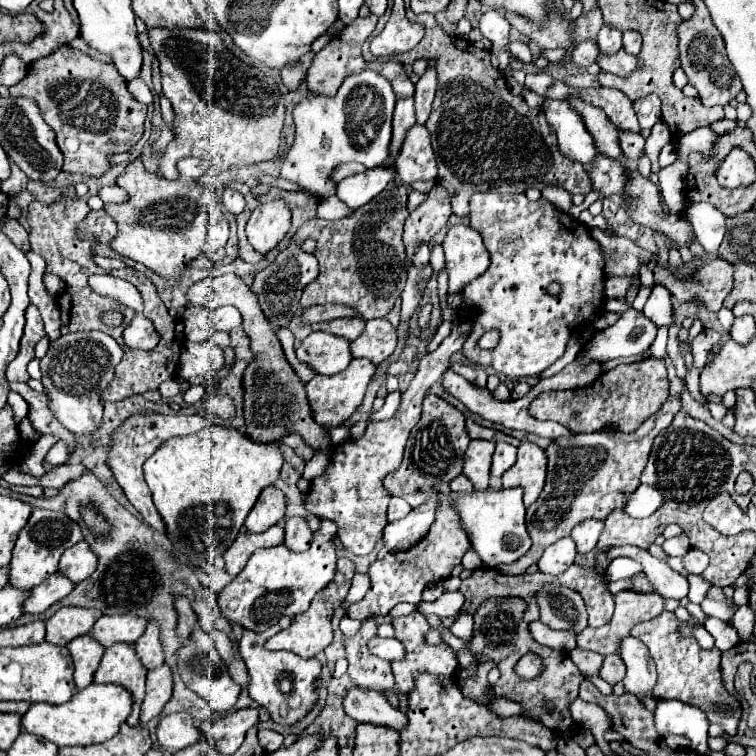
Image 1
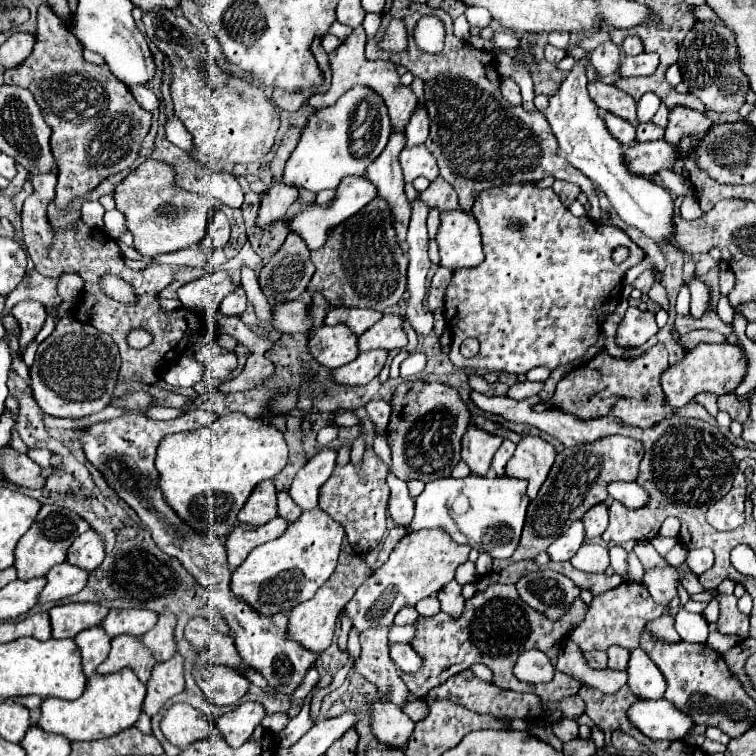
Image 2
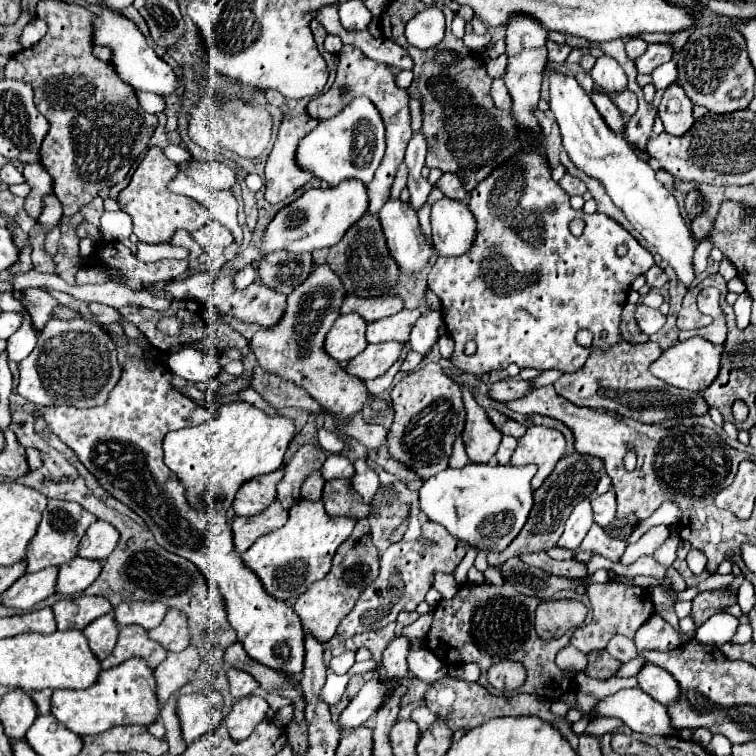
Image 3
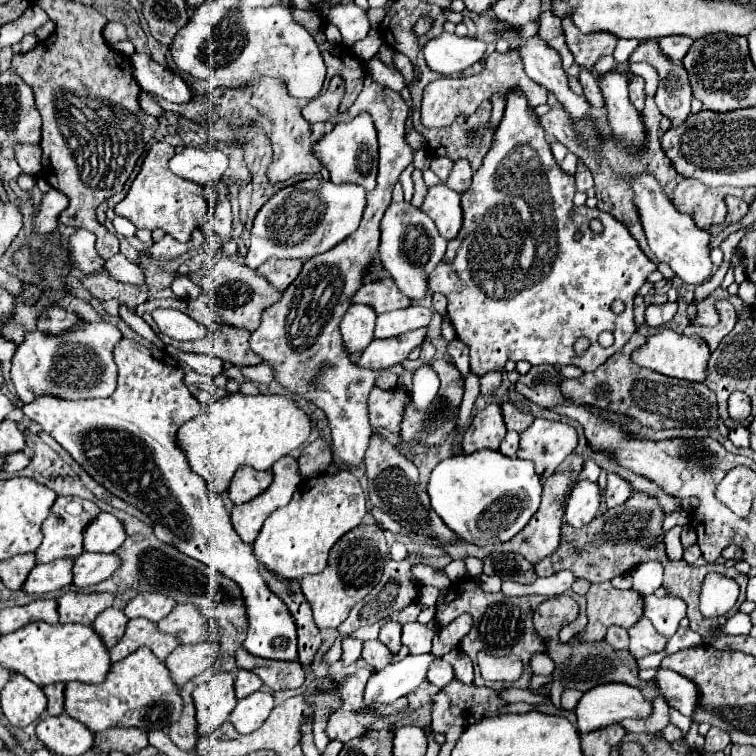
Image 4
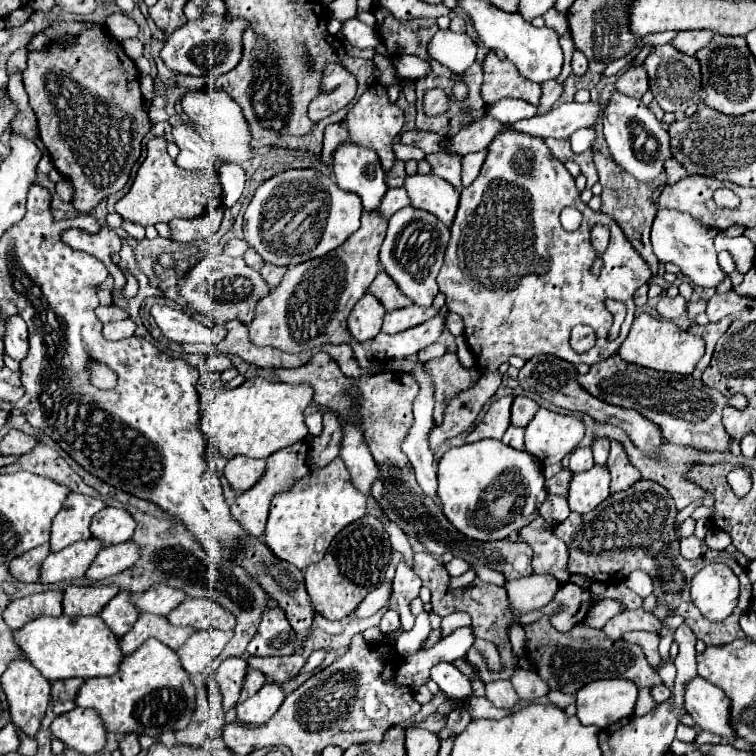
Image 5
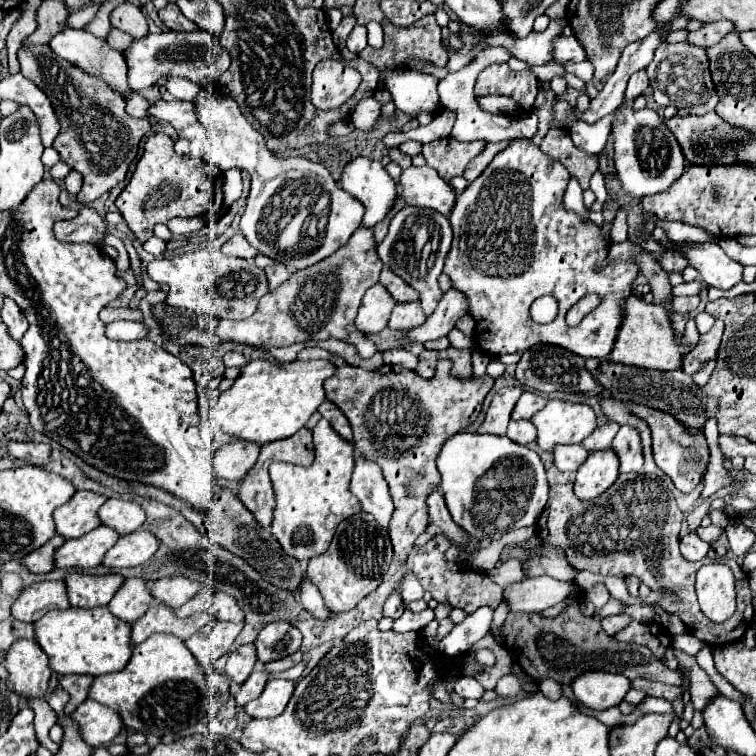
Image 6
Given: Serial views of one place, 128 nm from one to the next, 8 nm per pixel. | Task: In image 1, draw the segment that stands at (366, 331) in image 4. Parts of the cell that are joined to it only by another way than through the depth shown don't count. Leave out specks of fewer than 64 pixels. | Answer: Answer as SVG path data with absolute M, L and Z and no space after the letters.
M312 332L302 340L296 356L308 362L318 374L338 374L346 370L352 360L350 340L330 332Z

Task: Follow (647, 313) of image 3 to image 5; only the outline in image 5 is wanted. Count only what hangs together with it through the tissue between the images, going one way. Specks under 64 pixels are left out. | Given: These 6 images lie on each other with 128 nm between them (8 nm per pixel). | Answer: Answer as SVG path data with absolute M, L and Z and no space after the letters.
M678 294L676 298L664 296L664 298L658 302L656 310L658 310L658 314L660 314L662 318L666 318L666 320L676 320L682 312L686 312L686 306L688 306L688 300Z

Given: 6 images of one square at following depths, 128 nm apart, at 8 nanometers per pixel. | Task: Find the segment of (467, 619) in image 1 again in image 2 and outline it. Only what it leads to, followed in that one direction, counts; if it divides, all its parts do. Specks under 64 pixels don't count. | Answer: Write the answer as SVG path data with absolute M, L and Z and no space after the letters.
M452 580L438 592L438 600L440 600L444 612L448 612L452 616L460 616L460 612L464 608L464 598L462 598L460 590L462 590L462 586L456 580Z

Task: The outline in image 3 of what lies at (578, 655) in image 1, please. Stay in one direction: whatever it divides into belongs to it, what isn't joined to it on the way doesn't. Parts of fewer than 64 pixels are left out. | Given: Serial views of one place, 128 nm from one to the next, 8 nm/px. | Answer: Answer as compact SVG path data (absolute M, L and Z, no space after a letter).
M592 650L586 656L588 656L588 666L586 666L584 674L590 676L590 678L608 680L608 678L616 676L616 672L622 666L622 662L612 658L612 656L608 656L606 650Z

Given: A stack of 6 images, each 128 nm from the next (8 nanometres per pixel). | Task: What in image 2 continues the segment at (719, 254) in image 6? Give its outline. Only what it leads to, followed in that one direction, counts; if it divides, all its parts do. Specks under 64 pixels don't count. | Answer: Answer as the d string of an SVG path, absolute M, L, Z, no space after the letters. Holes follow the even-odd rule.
M584 58L572 68L570 76L550 98L550 106L546 110L546 120L550 122L550 128L558 138L560 154L606 194L606 198L610 200L610 204L626 224L638 228L656 244L674 246L674 236L676 236L674 202L666 188L646 178L644 174L630 172L622 152L622 144L608 132L604 120L600 118L598 106L588 96L586 90L588 80L584 74L586 62L588 60ZM682 286L678 292L678 298L676 298L676 312L688 314L688 310L690 310L688 306L690 306L690 290L688 290L688 286Z

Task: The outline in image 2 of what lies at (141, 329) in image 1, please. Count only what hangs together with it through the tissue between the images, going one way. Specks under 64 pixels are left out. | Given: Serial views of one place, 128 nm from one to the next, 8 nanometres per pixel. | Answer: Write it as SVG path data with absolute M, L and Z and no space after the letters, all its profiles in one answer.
M132 330L128 334L128 344L132 348L146 348L150 344L150 340L152 340L152 336L146 330Z

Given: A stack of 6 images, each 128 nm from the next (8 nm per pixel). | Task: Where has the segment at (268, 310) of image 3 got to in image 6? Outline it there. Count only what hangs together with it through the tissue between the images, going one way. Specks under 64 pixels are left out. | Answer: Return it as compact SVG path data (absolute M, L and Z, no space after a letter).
M202 248L172 258L154 258L148 276L158 284L168 284L168 306L180 306L212 318L242 320L256 312L260 298L268 292L266 272L244 258L228 258L220 250Z

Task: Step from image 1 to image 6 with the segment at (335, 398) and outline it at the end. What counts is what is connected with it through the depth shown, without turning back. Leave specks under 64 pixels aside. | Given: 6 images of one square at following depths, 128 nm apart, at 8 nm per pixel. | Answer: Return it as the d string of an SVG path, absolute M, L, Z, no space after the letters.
M452 286L448 292L444 292L442 300L438 302L436 312L430 318L426 318L422 326L416 326L414 330L410 330L408 338L412 342L424 344L428 340L446 336L464 314L468 314L468 296L464 296L464 292Z

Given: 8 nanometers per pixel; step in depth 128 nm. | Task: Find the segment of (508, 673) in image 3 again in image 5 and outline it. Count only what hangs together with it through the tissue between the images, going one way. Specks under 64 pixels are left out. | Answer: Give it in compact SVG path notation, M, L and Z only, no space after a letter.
M477 638L473 646L488 660L488 667L491 670L500 668L500 656L498 656L498 648L493 643Z

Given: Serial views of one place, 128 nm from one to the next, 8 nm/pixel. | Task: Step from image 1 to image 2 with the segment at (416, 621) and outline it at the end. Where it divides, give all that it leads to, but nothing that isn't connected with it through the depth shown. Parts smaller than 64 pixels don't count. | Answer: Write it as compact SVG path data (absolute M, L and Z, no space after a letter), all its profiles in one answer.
M490 584L484 592L478 592L466 600L464 612L458 618L452 618L446 612L438 612L436 616L430 616L430 618L420 616L416 620L418 632L412 640L412 648L416 648L420 656L424 656L424 668L416 674L402 672L400 676L404 676L408 690L416 698L422 698L432 686L442 684L442 680L448 680L448 676L454 676L470 668L474 662L482 662L494 674L492 684L514 690L514 692L534 692L544 702L560 702L568 696L574 696L582 684L574 680L572 676L558 670L554 672L554 678L548 684L528 684L528 682L520 682L514 676L512 668L516 658L530 648L542 650L544 654L548 654L550 662L556 664L556 656L564 640L568 638L570 630L584 620L587 611L587 605L578 597L562 620L550 620L546 614L524 604L514 584Z

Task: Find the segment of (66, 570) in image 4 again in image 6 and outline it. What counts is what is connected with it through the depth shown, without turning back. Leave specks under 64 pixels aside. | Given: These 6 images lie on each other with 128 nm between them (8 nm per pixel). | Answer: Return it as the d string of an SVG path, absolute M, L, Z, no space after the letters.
M100 526L80 538L68 540L58 552L56 552L56 568L90 568L90 566L98 566L106 552L112 548L112 544L116 544L118 540L118 532L114 532L114 528L108 526Z

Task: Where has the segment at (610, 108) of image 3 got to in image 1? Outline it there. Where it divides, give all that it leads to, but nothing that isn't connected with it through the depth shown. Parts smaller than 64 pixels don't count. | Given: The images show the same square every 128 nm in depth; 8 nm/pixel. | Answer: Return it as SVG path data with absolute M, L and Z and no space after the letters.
M620 130L618 140L620 140L620 148L628 160L636 160L644 150L644 136L642 134Z

